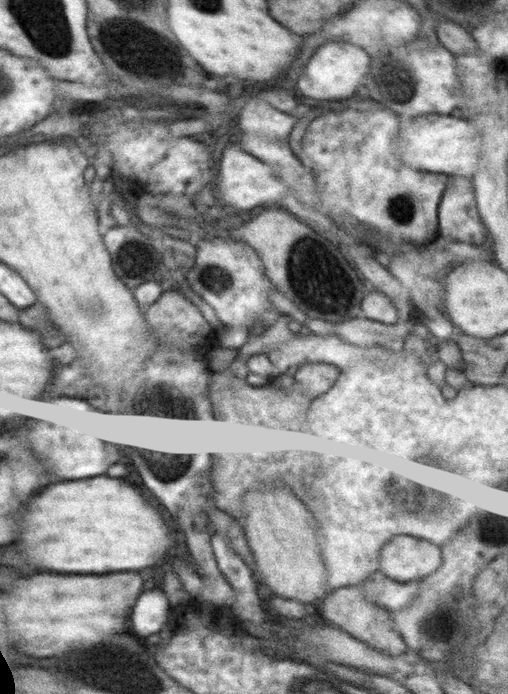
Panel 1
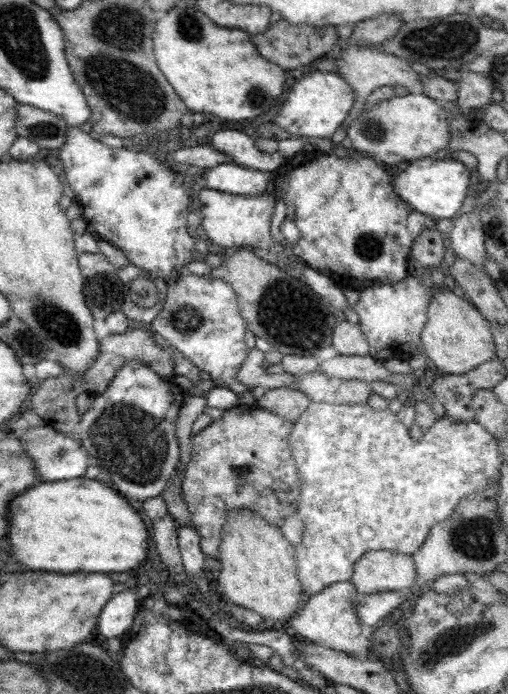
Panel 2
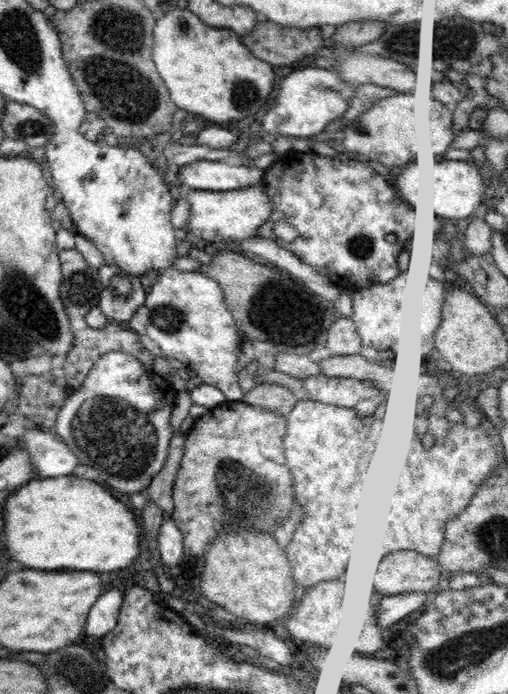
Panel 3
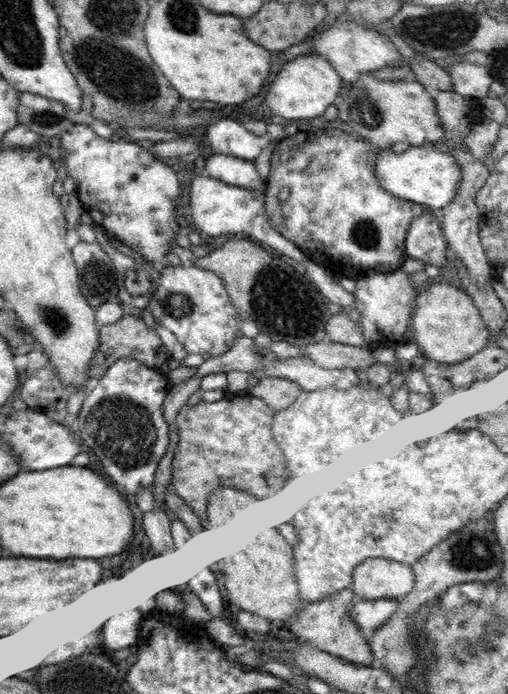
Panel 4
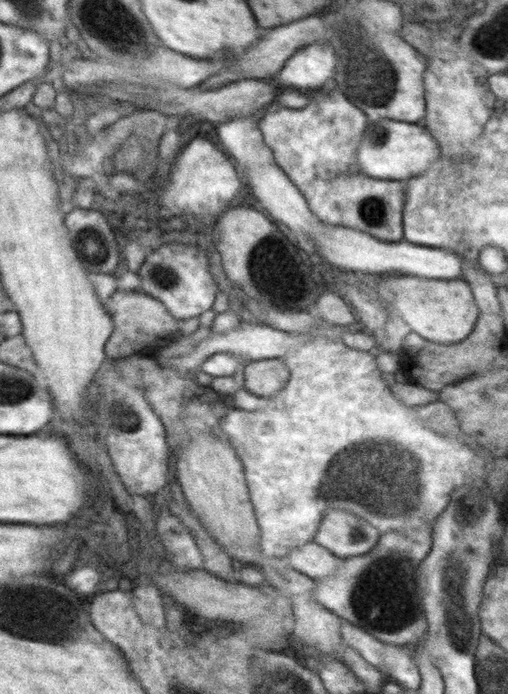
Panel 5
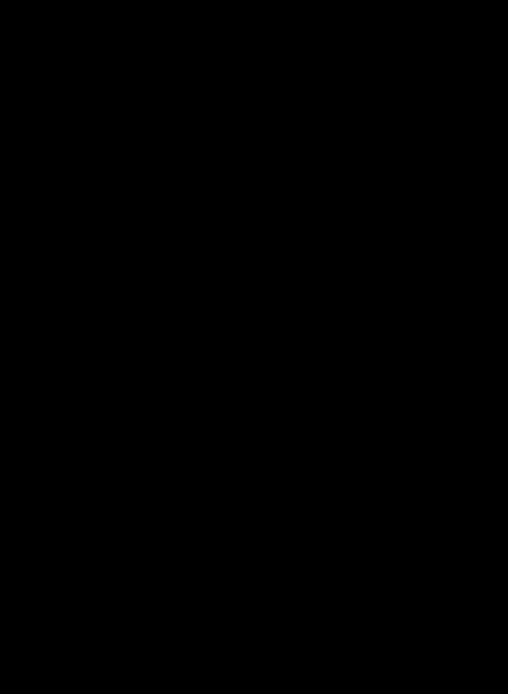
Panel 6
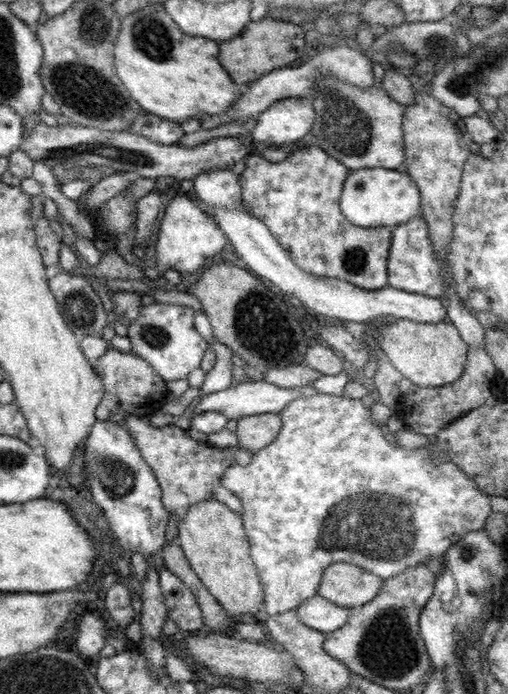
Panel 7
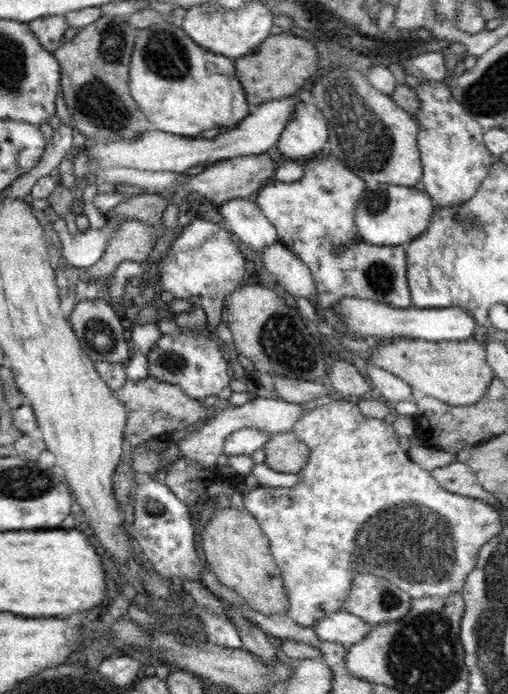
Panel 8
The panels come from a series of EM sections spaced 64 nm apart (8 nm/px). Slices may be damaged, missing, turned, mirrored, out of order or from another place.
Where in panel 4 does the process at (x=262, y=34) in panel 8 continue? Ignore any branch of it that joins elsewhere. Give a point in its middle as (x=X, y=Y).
(x=246, y=1)

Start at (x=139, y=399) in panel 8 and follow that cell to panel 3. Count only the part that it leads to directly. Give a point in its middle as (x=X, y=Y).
(x=90, y=344)

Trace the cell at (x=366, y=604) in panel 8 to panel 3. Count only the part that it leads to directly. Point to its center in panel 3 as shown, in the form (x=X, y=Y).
(x=403, y=572)

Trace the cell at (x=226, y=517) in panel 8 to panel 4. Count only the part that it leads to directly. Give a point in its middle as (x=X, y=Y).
(x=259, y=563)

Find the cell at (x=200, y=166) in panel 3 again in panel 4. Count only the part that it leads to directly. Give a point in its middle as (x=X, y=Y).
(x=244, y=174)

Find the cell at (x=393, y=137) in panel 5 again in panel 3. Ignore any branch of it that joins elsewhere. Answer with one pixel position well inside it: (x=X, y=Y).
(x=451, y=189)

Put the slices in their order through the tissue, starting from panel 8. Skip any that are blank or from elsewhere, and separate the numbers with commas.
8, 5, 7, 1, 4, 2, 3

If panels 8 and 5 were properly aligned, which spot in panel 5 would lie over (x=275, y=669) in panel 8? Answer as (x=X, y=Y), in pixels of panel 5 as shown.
(x=238, y=593)

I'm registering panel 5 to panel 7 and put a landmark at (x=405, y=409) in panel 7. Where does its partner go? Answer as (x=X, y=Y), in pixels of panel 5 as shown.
(x=414, y=363)

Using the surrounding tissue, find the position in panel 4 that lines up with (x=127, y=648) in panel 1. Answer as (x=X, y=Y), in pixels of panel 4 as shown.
(x=97, y=662)

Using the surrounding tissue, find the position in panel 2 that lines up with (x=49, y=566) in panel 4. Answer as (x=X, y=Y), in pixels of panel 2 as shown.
(x=56, y=580)

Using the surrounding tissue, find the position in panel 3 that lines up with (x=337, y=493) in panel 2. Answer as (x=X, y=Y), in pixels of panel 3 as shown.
(x=321, y=491)

